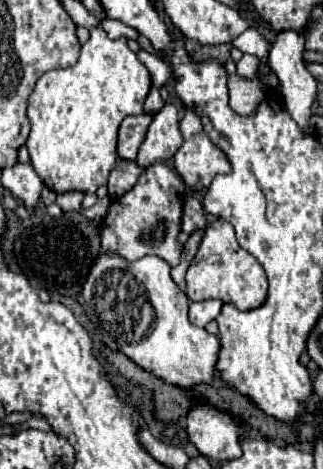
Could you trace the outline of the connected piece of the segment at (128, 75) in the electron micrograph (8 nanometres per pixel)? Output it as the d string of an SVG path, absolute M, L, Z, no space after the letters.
M100 26L90 28L90 38L82 44L80 58L70 68L50 70L42 74L36 82L34 92L28 98L28 118L32 124L26 148L30 152L30 162L42 182L54 190L62 192L96 192L98 186L106 184L108 174L118 158L116 154L116 136L118 126L130 114L144 114L144 100L152 88L150 72L138 60L138 56L128 48L126 38L108 38Z

